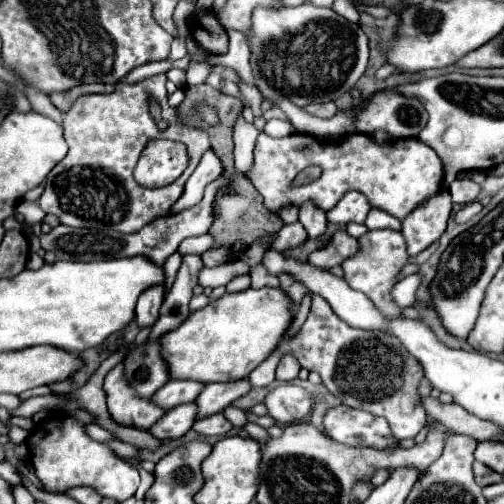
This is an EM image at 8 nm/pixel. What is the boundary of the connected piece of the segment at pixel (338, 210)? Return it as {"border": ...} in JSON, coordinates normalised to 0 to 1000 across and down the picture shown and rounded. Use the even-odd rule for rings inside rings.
{"border":[[[694,379],[647,427],[651,427],[655,442],[683,450],[690,442],[722,442],[730,419],[734,419],[734,403],[726,399],[726,391],[718,383]]]}

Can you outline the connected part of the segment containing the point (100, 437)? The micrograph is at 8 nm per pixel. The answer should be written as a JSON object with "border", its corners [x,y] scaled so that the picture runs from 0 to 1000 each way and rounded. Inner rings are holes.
{"border":[[[175,839],[175,843],[167,843],[167,855],[171,855],[187,875],[198,875],[198,879],[206,879],[206,875],[214,875],[214,871],[226,871],[226,867],[218,863],[218,855],[202,851],[202,847],[190,843],[190,839]]]}

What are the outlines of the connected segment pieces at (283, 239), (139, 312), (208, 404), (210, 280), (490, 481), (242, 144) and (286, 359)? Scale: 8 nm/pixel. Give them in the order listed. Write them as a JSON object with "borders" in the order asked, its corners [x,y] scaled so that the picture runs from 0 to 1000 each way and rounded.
{"borders":[[[[595,442],[571,444],[550,460],[540,492],[552,500],[571,498],[599,486],[607,474],[611,474],[607,458]]],[[[325,565],[317,569],[294,569],[294,577],[282,577],[274,605],[270,605],[270,641],[278,649],[302,649],[313,633],[317,605],[325,597]]],[[[492,752],[460,760],[413,760],[389,792],[389,831],[405,831],[433,815],[444,815],[452,804],[484,788],[492,776],[496,776]]],[[[472,514],[464,522],[444,522],[433,530],[401,530],[397,546],[393,546],[393,562],[401,569],[433,569],[433,565],[452,565],[464,550],[472,546],[488,546],[492,542],[492,526]]],[[[940,919],[940,946],[944,946],[944,958],[952,966],[964,966],[964,962],[980,962],[980,958],[992,958],[996,954],[996,942],[980,938],[976,931],[968,931],[964,923],[956,919]]],[[[480,228],[476,236],[468,236],[468,252],[464,252],[464,331],[472,343],[484,343],[496,335],[500,327],[500,296],[512,272],[512,256],[504,252],[504,244],[492,244]]],[[[560,704],[552,728],[548,728],[548,752],[552,756],[579,756],[583,748],[591,748],[595,736],[595,720],[587,720],[583,704]]]]}

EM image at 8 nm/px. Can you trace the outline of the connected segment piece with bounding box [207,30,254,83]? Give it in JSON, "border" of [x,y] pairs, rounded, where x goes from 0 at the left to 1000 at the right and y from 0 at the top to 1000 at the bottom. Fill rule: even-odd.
{"border":[[[456,60],[452,71],[452,103],[440,111],[417,111],[411,121],[423,131],[458,133],[474,149],[480,149],[480,157],[504,165],[504,149],[500,149],[500,133],[494,123],[496,99],[486,67],[470,60]]]}

